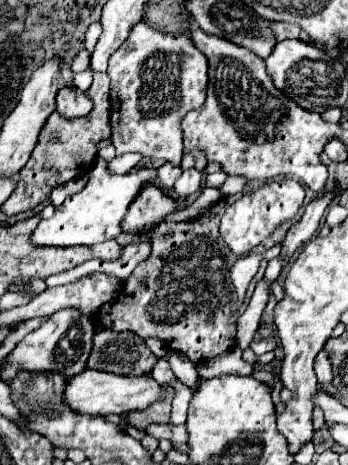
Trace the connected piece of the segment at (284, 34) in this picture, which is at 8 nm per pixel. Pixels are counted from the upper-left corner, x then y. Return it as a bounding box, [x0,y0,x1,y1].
[271,21,309,41]

